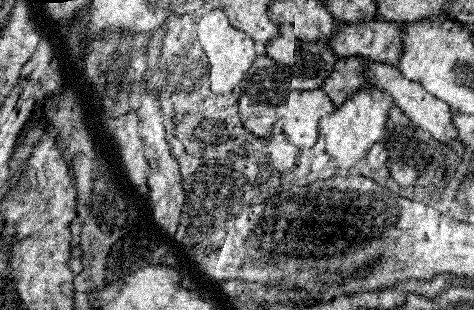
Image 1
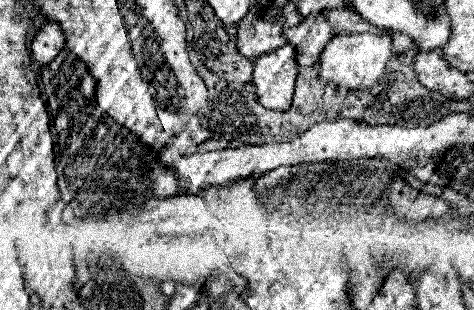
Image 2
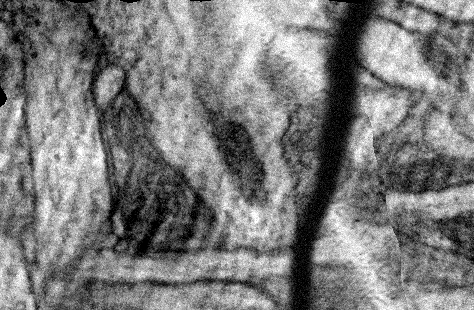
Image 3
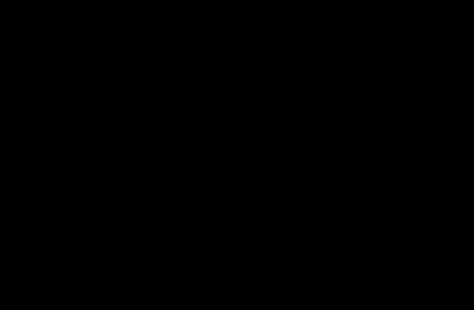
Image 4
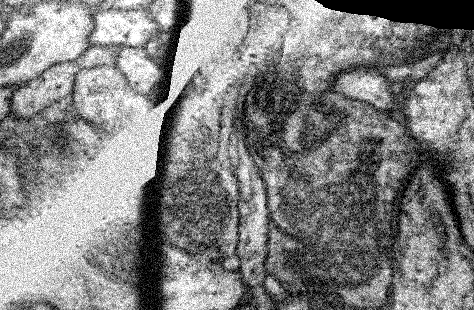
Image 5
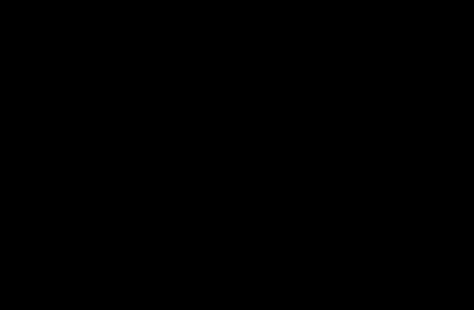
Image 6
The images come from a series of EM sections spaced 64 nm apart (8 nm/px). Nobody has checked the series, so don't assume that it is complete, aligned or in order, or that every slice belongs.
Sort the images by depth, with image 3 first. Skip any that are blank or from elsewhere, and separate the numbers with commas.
3, 2, 5, 1

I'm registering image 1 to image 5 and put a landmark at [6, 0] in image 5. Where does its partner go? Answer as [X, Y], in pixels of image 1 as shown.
[469, 15]

